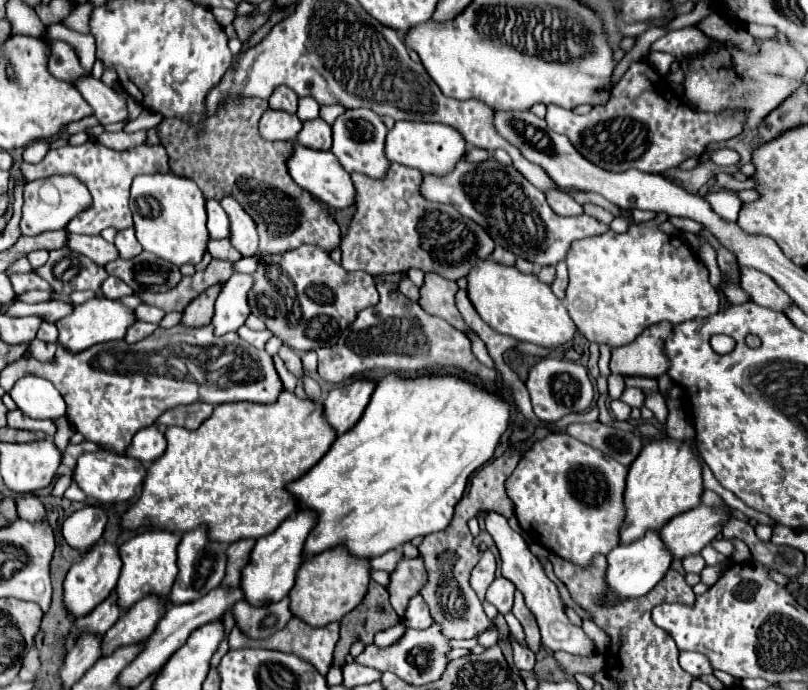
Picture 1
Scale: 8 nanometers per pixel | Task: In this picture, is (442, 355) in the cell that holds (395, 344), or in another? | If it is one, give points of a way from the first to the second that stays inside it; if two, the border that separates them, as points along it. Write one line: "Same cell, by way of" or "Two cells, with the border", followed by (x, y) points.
Same cell, by way of (440, 357)

